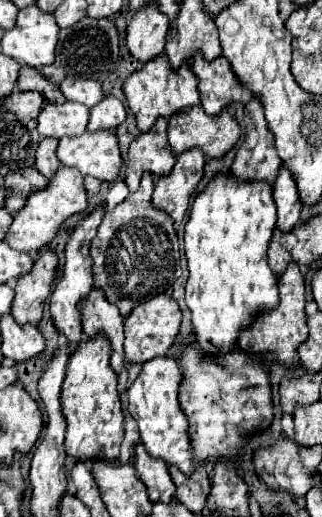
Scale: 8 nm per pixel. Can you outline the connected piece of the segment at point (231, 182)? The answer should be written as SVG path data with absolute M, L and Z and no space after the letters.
M283 167L279 171L275 189L267 189L267 185L239 185L239 181L235 181L235 177L231 177L229 173L229 175L217 175L207 185L207 189L195 197L191 217L185 225L185 255L189 263L185 303L191 311L195 345L199 347L201 353L207 353L207 357L217 357L233 351L239 333L247 329L259 315L279 305L277 277L271 273L267 265L267 249L275 229L275 217L277 217L277 229L281 233L289 233L295 229L299 215L301 215L299 193L295 193L295 181L291 181L287 169Z

